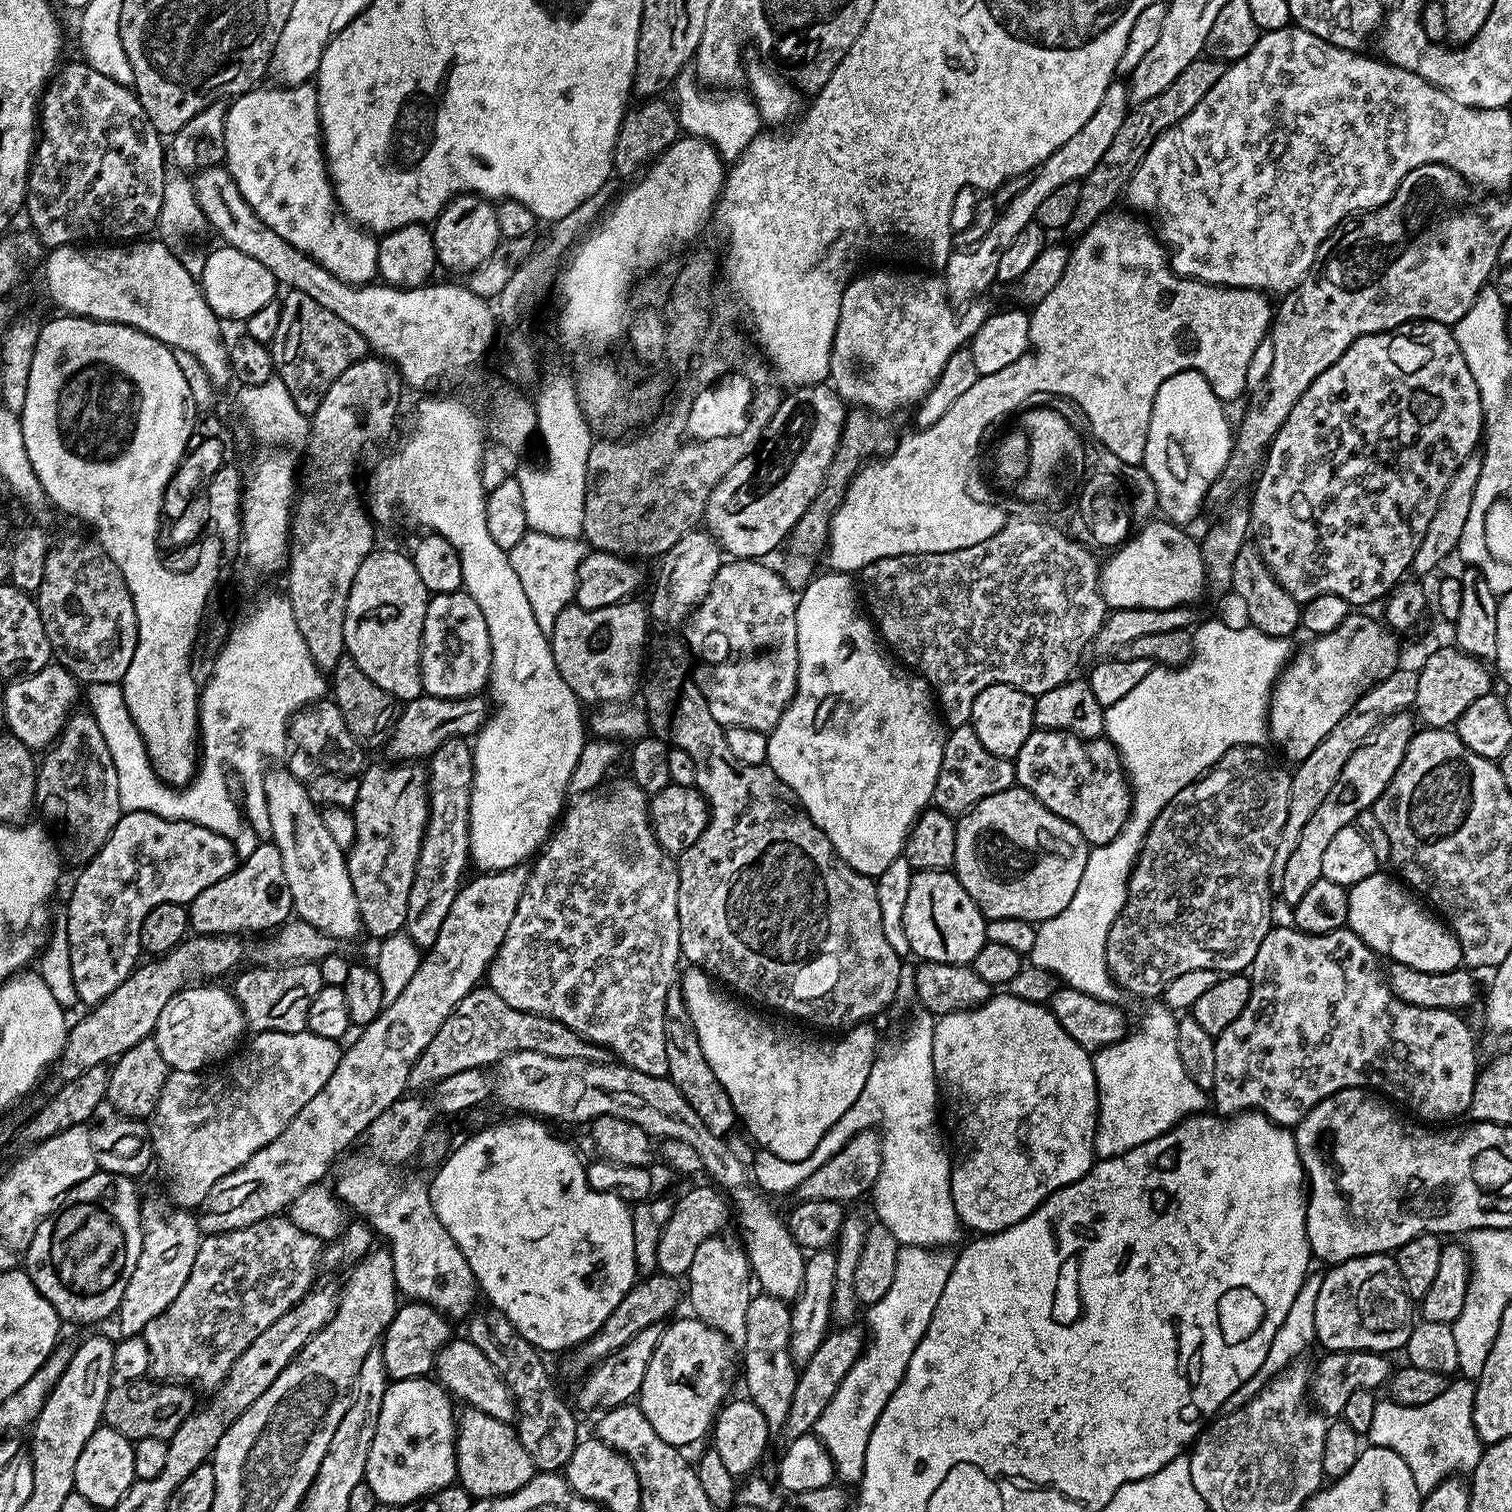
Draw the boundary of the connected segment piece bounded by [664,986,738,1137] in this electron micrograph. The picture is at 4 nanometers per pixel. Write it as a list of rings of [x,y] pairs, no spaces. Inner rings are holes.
[[[673,986],[666,994],[666,1010],[664,1011],[664,1029],[666,1030],[666,1062],[667,1078],[681,1091],[682,1097],[690,1106],[694,1106],[694,1114],[714,1130],[714,1134],[727,1137],[737,1127],[738,1117],[722,1082],[714,1078],[714,1070],[706,1062],[706,1054],[702,1054],[702,1046],[696,1037],[696,1031],[688,1021],[688,1011],[684,1005],[684,996],[679,987]]]

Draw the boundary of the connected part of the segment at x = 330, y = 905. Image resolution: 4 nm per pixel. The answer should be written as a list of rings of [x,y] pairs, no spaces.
[[[269,767],[264,774],[264,793],[266,810],[270,810],[270,840],[282,854],[295,915],[339,942],[361,935],[360,911],[350,882],[345,849],[339,848],[326,831],[320,808],[308,797],[305,781],[294,778],[287,767]]]

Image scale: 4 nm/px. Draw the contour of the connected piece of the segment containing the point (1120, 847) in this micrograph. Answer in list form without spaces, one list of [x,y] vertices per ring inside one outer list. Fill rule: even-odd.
[[[1220,620],[1197,623],[1192,632],[1192,659],[1187,664],[1179,668],[1153,667],[1152,672],[1146,674],[1146,678],[1142,678],[1130,694],[1126,694],[1126,698],[1104,709],[1104,736],[1120,756],[1132,793],[1130,815],[1113,840],[1097,844],[1089,851],[1086,870],[1082,870],[1082,882],[1078,882],[1078,890],[1074,890],[1070,906],[1037,927],[1034,950],[1030,954],[1031,964],[1052,973],[1067,987],[1082,990],[1082,994],[1113,1002],[1119,1001],[1119,996],[1122,996],[1106,966],[1106,938],[1110,934],[1110,926],[1114,926],[1114,918],[1118,918],[1122,906],[1128,901],[1128,879],[1154,818],[1162,814],[1164,807],[1187,784],[1193,784],[1205,775],[1229,750],[1265,743],[1272,687],[1293,655],[1293,641],[1283,636],[1262,634],[1251,626],[1243,627],[1231,628]]]

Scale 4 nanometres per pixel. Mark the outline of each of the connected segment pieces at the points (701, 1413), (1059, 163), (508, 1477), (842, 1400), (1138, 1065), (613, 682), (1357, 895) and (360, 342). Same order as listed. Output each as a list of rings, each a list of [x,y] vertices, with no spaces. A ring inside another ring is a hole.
[[[669,1323],[669,1328],[661,1331],[654,1358],[650,1358],[650,1366],[646,1366],[646,1378],[642,1378],[638,1397],[640,1409],[646,1414],[650,1426],[658,1430],[658,1438],[681,1450],[709,1435],[716,1414],[729,1395],[730,1348],[724,1335],[708,1324],[691,1323]]]
[[[1113,82],[1106,94],[1102,94],[1098,110],[1090,114],[1090,122],[1086,122],[1086,126],[1082,126],[1082,130],[1078,130],[1078,134],[1074,134],[1074,138],[1070,138],[1066,146],[1058,146],[1058,150],[1054,150],[1054,154],[1050,154],[1050,158],[1046,158],[1046,162],[1042,162],[1039,168],[1031,173],[1030,186],[997,211],[994,226],[990,226],[988,233],[973,248],[953,251],[948,258],[948,265],[942,269],[944,287],[948,289],[949,297],[953,301],[968,302],[973,298],[980,298],[991,284],[997,283],[998,262],[1002,262],[1002,253],[1010,247],[1014,238],[1018,238],[1018,234],[1022,234],[1022,230],[1026,230],[1028,224],[1035,221],[1040,203],[1050,195],[1050,190],[1075,184],[1083,180],[1086,174],[1090,174],[1094,166],[1098,166],[1102,154],[1106,154],[1110,141],[1114,134],[1118,134],[1129,111],[1127,83]]]
[[[465,1407],[456,1426],[456,1480],[473,1498],[514,1494],[536,1475],[536,1467],[526,1454],[511,1423],[490,1418],[482,1410]]]
[[[901,1247],[890,1290],[886,1290],[886,1294],[867,1309],[870,1339],[863,1355],[842,1378],[837,1393],[816,1422],[814,1434],[824,1443],[834,1462],[836,1480],[845,1485],[859,1485],[864,1473],[870,1430],[874,1422],[878,1422],[878,1414],[882,1414],[886,1402],[890,1402],[890,1394],[898,1390],[908,1369],[910,1354],[914,1354],[922,1334],[926,1334],[934,1306],[938,1306],[938,1298],[942,1298],[942,1289],[946,1287],[946,1278],[950,1278],[954,1259],[953,1253],[944,1251],[948,1250]]]
[[[1163,1002],[1149,1004],[1137,1028],[1135,1025],[1124,1039],[1092,1056],[1100,1099],[1096,1118],[1096,1156],[1100,1158],[1134,1150],[1166,1134],[1186,1117],[1203,1113],[1210,1104],[1209,1093],[1190,1079],[1178,1056],[1174,1012]]]
[[[629,598],[619,604],[611,604],[598,610],[569,606],[558,614],[550,633],[554,662],[566,686],[570,686],[570,690],[574,690],[576,697],[585,705],[612,706],[617,702],[631,701],[628,699],[635,692],[637,695],[638,685],[642,680],[642,661],[646,656],[646,641],[650,636],[648,609],[638,601],[639,599]]]
[[[1377,870],[1370,878],[1362,878],[1362,882],[1348,888],[1347,927],[1351,928],[1354,934],[1358,934],[1358,938],[1362,938],[1362,942],[1366,942],[1366,946],[1370,946],[1373,952],[1381,957],[1389,956],[1389,961],[1414,966],[1414,970],[1445,972],[1461,967],[1464,955],[1455,932],[1439,915],[1429,911],[1395,875],[1392,876],[1383,876],[1383,871]]]
[[[289,291],[287,295],[280,306],[282,322],[278,322],[278,334],[270,345],[272,362],[275,375],[286,384],[294,405],[310,418],[318,410],[318,402],[326,398],[326,390],[334,386],[334,378],[354,366],[354,362],[363,360],[370,349],[354,326],[346,326],[338,314],[330,314],[326,306],[318,306],[310,294]]]

